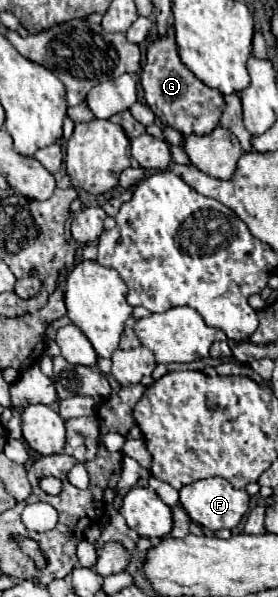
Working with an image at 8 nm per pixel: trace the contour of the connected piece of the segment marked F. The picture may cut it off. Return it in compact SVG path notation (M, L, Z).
M220 477L200 479L180 489L180 505L186 509L192 521L196 521L198 525L210 531L234 529L244 517L244 513L248 511L248 503L250 503L250 497L244 489L234 489L226 479L220 479Z

